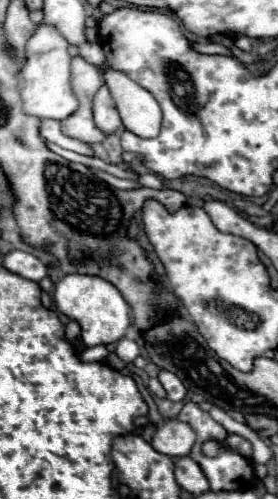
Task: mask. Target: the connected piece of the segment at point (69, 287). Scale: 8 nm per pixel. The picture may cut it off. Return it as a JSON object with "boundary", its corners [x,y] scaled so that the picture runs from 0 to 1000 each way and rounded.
{"boundary":[[[230,551],[194,571],[194,607],[216,627],[230,627],[237,635],[288,647],[295,683],[317,695],[432,683],[468,651],[468,611],[446,603],[439,587],[367,555]]]}

